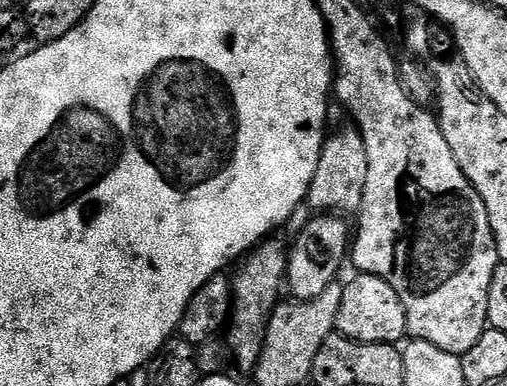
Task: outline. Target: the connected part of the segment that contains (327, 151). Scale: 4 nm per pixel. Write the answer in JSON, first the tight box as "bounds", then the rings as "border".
{"bounds":[305,126,368,214],"border":[[[350,126],[350,128],[342,128],[339,132],[331,131],[325,142],[322,144],[322,149],[320,150],[320,162],[316,162],[316,174],[312,174],[312,186],[308,190],[308,194],[305,198],[305,203],[309,205],[315,213],[318,214],[347,214],[346,212],[351,212],[351,214],[357,214],[362,211],[362,203],[364,202],[364,186],[368,186],[368,146],[364,146],[364,138],[361,132],[358,131],[357,127]]]}

